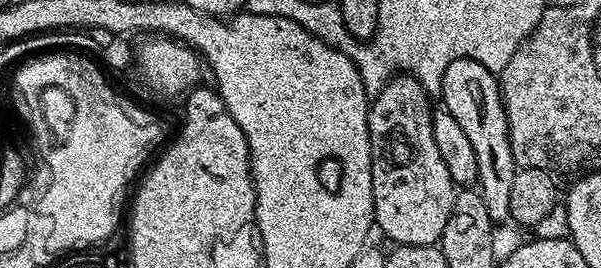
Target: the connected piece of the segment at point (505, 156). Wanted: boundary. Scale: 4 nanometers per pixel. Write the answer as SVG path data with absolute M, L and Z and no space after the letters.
M471 59L452 61L452 65L444 69L440 102L448 114L456 117L456 122L460 125L460 129L464 129L468 142L476 152L476 169L478 170L476 190L488 209L488 217L494 224L502 225L502 222L510 219L508 201L516 164L512 157L512 145L508 133L506 110L502 104L499 76L493 71L484 69L480 61Z

